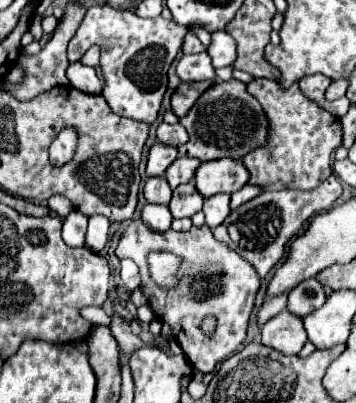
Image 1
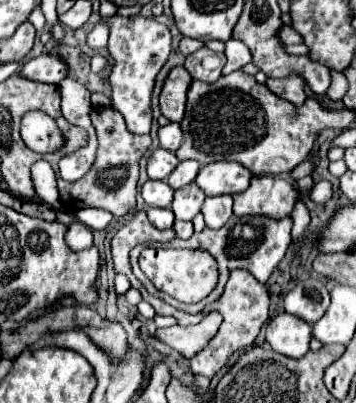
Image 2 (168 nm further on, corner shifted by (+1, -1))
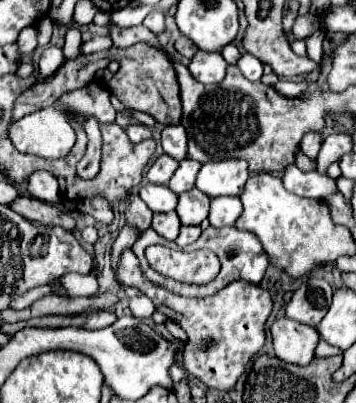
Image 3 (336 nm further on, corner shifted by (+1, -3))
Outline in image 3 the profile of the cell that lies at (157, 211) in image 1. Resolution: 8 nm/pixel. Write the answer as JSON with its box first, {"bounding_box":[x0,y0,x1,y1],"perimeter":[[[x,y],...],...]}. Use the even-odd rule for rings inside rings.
{"bounding_box":[153,211,181,241],"perimeter":[[[171,211],[171,213],[155,213],[153,215],[153,229],[161,237],[165,237],[169,241],[173,241],[177,237],[179,227],[181,227],[181,223],[179,223],[179,217],[177,217],[175,211]]]}

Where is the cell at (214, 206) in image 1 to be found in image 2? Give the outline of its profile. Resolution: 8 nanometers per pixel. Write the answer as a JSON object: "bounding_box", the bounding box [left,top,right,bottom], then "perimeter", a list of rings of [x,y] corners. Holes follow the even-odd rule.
{"bounding_box":[203,195,233,229],"perimeter":[[[217,195],[217,197],[207,197],[203,203],[203,217],[207,227],[219,229],[223,227],[229,217],[233,215],[233,197],[231,195]]]}

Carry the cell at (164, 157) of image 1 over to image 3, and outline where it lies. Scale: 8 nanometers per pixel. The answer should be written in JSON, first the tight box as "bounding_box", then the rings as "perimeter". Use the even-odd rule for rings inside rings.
{"bounding_box":[147,155,179,183],"perimeter":[[[159,155],[157,159],[155,159],[155,163],[151,165],[151,169],[149,169],[149,173],[147,173],[147,179],[151,181],[151,183],[167,183],[171,177],[173,177],[173,173],[175,173],[175,169],[179,167],[179,161],[177,159],[173,159],[173,157],[169,157],[169,155]]]}

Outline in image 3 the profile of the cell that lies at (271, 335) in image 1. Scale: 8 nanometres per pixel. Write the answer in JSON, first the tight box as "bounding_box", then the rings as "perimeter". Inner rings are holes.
{"bounding_box":[271,317,319,365],"perimeter":[[[287,317],[275,319],[271,325],[271,337],[275,355],[281,361],[293,365],[307,365],[313,359],[319,341],[319,333],[313,327],[291,321]]]}

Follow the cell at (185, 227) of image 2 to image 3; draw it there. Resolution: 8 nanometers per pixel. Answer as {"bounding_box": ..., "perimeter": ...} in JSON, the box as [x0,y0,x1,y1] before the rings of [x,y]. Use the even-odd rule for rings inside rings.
{"bounding_box":[175,227,201,247],"perimeter":[[[181,227],[179,237],[175,239],[175,243],[179,247],[185,247],[185,245],[191,245],[193,241],[197,241],[199,235],[201,235],[201,227]]]}

